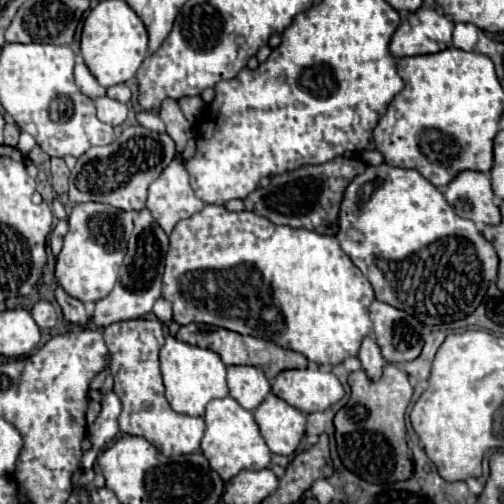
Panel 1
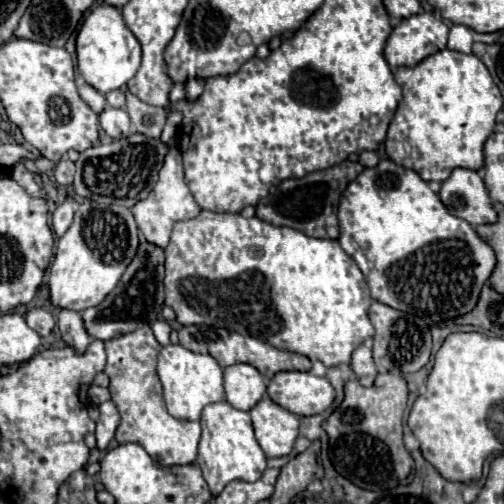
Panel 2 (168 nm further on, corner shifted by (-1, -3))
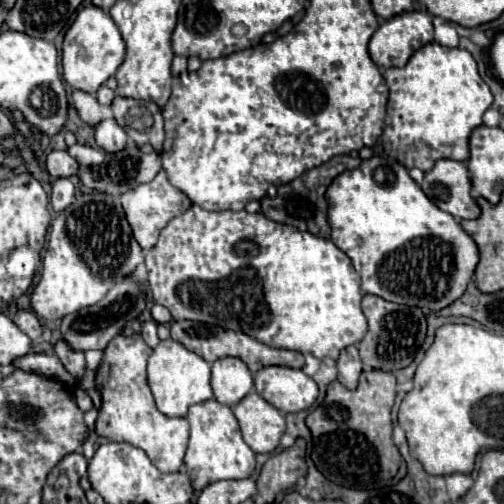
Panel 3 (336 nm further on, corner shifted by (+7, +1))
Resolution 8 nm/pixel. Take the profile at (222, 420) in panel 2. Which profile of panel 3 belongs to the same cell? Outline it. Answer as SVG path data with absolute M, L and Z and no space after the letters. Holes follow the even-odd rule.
M212 398L190 406L186 418L190 422L190 442L184 456L184 464L188 474L192 476L192 486L196 492L202 492L208 484L218 480L250 478L256 466L256 454L244 442L238 420L230 406L220 404Z

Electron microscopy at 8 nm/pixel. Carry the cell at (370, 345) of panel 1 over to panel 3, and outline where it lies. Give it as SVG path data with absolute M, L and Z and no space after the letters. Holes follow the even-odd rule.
M348 346L340 352L340 358L338 358L338 372L340 372L340 382L346 386L346 388L356 388L358 386L358 378L360 378L360 372L362 372L362 360L358 356L358 348L356 346Z

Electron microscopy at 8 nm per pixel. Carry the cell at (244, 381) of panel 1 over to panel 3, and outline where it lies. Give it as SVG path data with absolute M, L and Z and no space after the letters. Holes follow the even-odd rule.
M222 358L212 364L210 384L218 402L236 406L254 388L254 378L240 358Z

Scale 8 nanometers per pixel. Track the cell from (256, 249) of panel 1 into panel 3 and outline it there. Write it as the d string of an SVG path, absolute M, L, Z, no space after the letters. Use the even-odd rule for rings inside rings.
M190 206L188 212L172 218L160 232L156 246L146 254L146 268L156 304L166 306L174 320L196 320L244 332L274 348L298 350L318 360L326 356L336 360L346 346L360 342L368 330L360 310L360 276L348 256L332 240L272 222L260 212L208 212Z

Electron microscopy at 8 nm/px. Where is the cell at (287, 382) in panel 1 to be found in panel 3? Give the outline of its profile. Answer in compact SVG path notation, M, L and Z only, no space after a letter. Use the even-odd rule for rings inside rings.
M266 366L254 376L256 392L280 412L302 412L318 398L318 384L302 370Z

